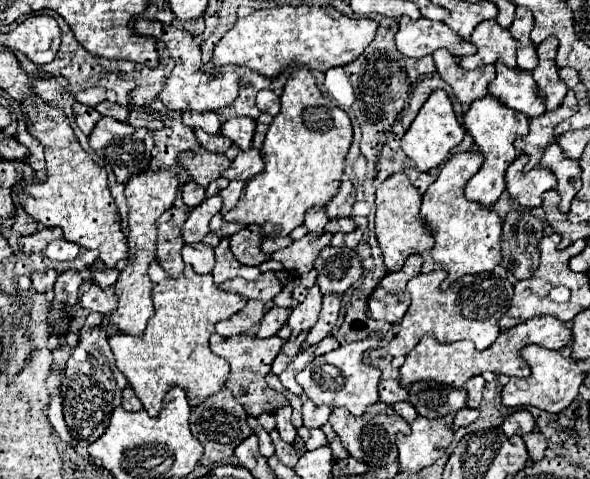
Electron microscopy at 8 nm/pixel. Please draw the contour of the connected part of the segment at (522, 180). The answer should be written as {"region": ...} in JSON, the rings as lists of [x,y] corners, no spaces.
{"region":[[[519,156],[505,172],[507,194],[523,208],[537,208],[541,206],[541,194],[555,188],[555,176],[545,168],[533,168],[523,174],[523,166],[527,164],[527,156]]]}

